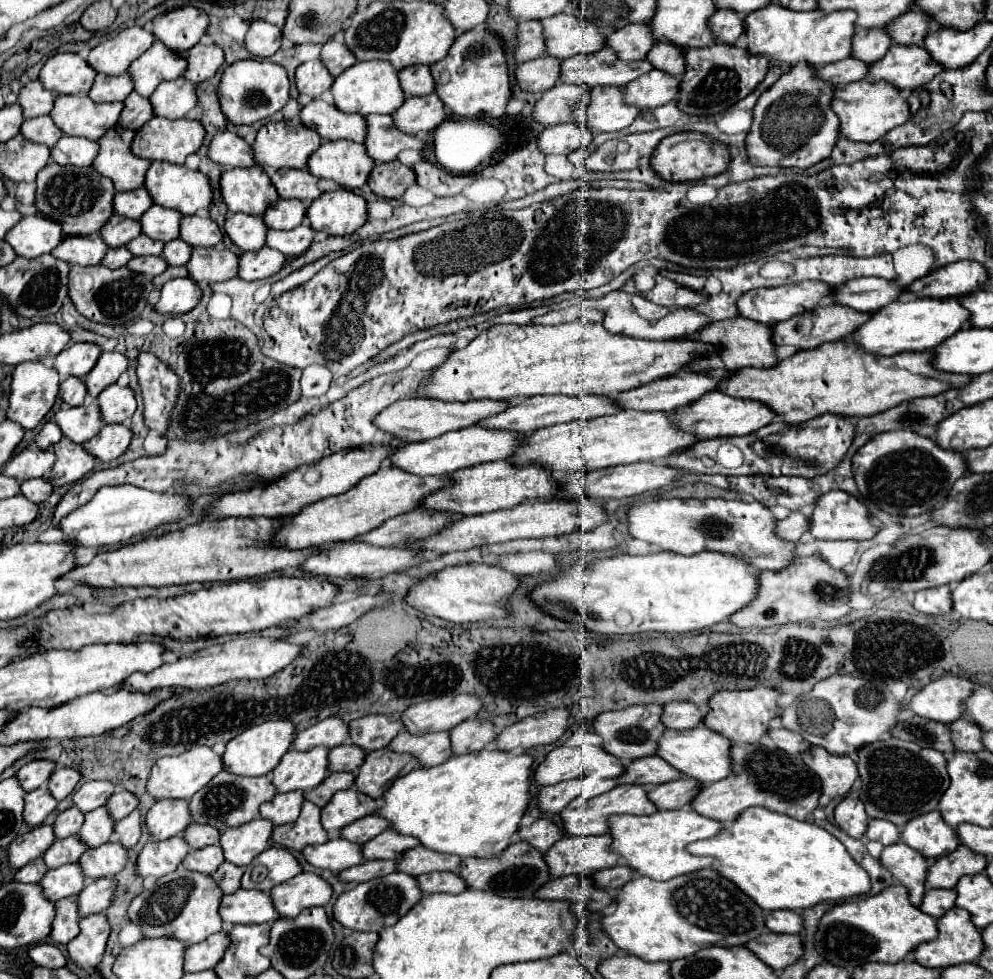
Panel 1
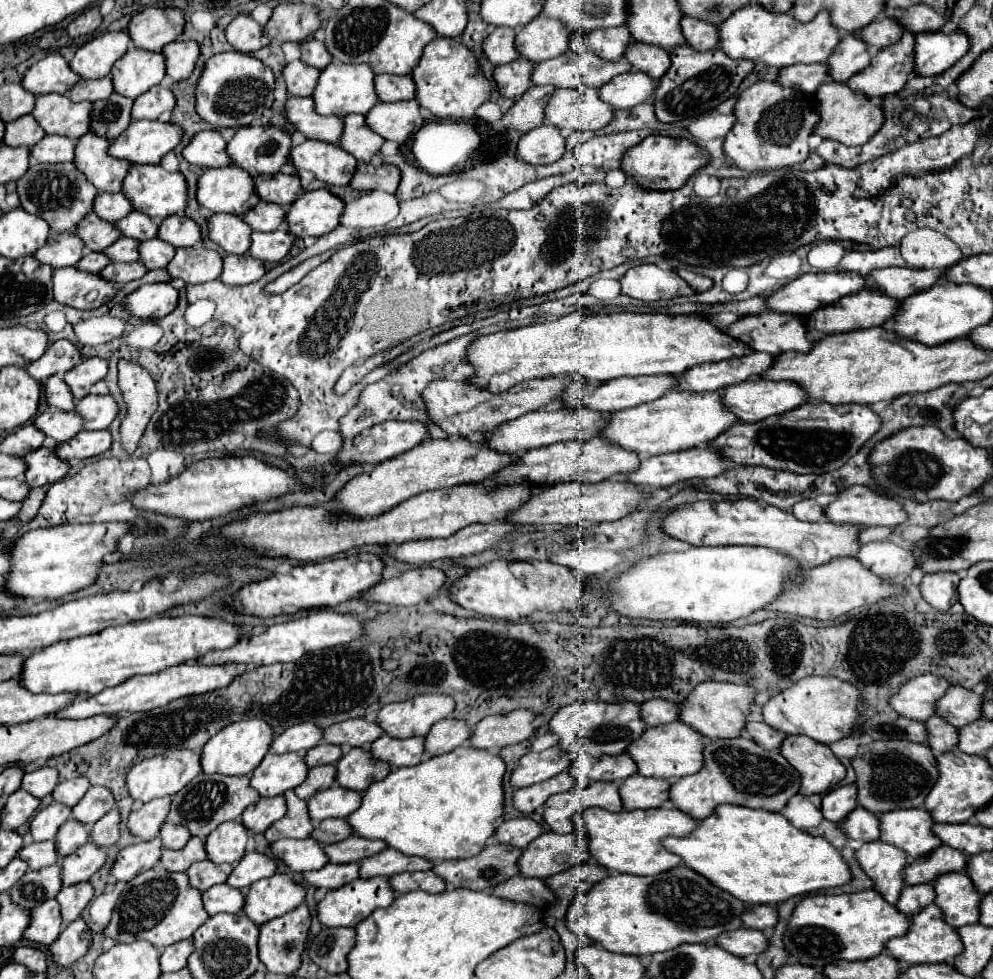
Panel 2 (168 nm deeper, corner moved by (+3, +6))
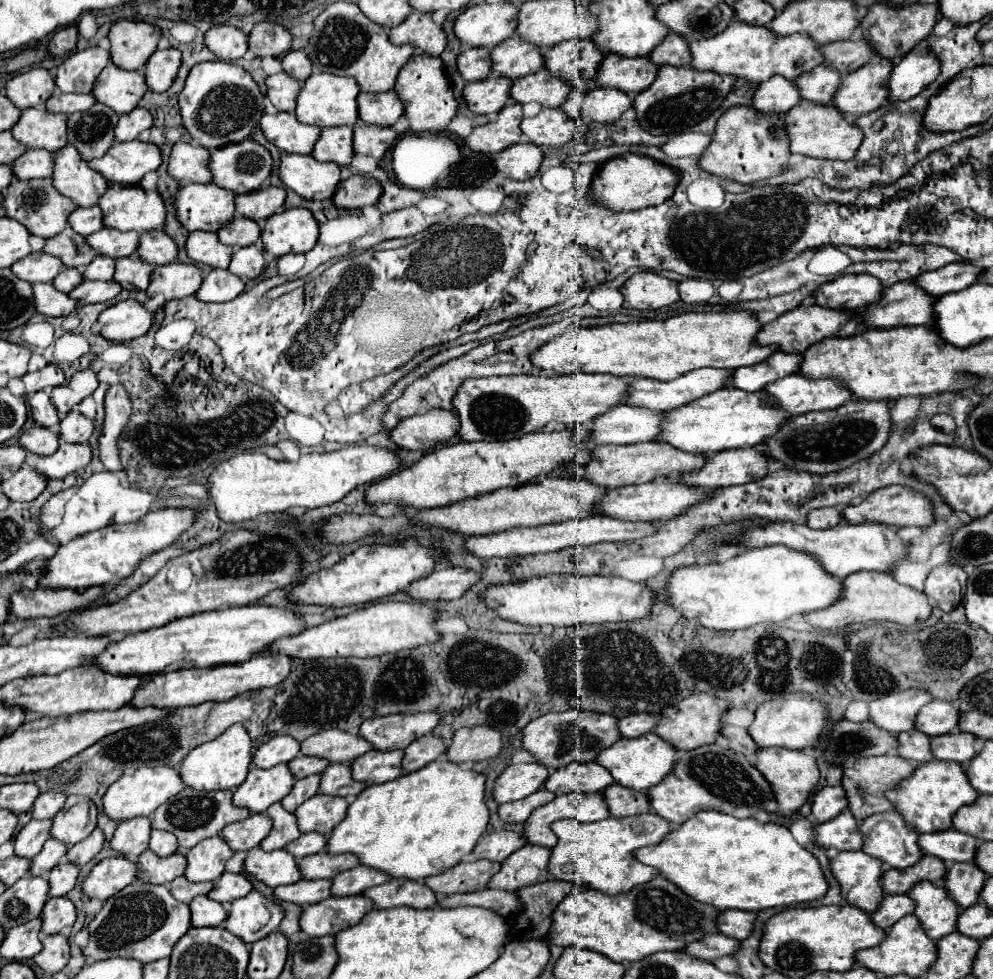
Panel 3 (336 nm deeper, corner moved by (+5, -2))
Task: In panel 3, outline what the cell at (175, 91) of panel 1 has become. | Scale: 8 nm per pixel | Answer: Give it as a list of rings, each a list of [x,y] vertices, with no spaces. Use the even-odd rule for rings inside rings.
[[[136,107],[128,115],[120,115],[120,121],[116,125],[116,143],[132,141],[150,127],[152,127],[152,115],[146,109]]]

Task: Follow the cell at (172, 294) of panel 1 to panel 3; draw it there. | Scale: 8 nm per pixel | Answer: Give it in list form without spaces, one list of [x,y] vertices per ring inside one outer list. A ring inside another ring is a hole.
[[[120,301],[98,315],[100,335],[112,343],[132,341],[144,335],[152,325],[152,313],[138,301]]]

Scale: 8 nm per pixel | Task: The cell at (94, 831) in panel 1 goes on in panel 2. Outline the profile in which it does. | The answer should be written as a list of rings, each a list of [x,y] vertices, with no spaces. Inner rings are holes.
[[[68,819],[58,835],[56,835],[56,847],[58,847],[58,855],[66,857],[70,853],[74,853],[76,849],[80,849],[82,845],[86,845],[90,841],[90,831],[86,825],[82,825],[82,821],[74,821]]]

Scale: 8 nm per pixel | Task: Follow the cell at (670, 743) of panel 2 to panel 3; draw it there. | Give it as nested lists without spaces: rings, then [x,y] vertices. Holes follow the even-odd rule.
[[[646,733],[636,739],[616,741],[616,745],[610,745],[608,749],[604,749],[604,753],[596,755],[596,763],[606,767],[618,785],[636,791],[648,791],[652,785],[658,785],[666,777],[666,773],[672,771],[676,759],[678,751],[664,739],[660,739],[656,733]]]

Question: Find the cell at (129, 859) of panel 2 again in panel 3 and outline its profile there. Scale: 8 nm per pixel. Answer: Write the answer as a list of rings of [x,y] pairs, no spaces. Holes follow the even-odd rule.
[[[112,857],[100,861],[90,875],[82,883],[82,893],[90,899],[106,901],[114,897],[120,889],[130,885],[136,879],[136,863],[128,861],[126,857]]]

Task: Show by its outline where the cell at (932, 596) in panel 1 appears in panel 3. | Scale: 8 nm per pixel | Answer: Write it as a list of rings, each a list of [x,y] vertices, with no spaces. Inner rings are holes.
[[[940,565],[930,571],[924,593],[942,609],[954,611],[962,603],[962,593],[966,589],[966,571],[962,565]]]

